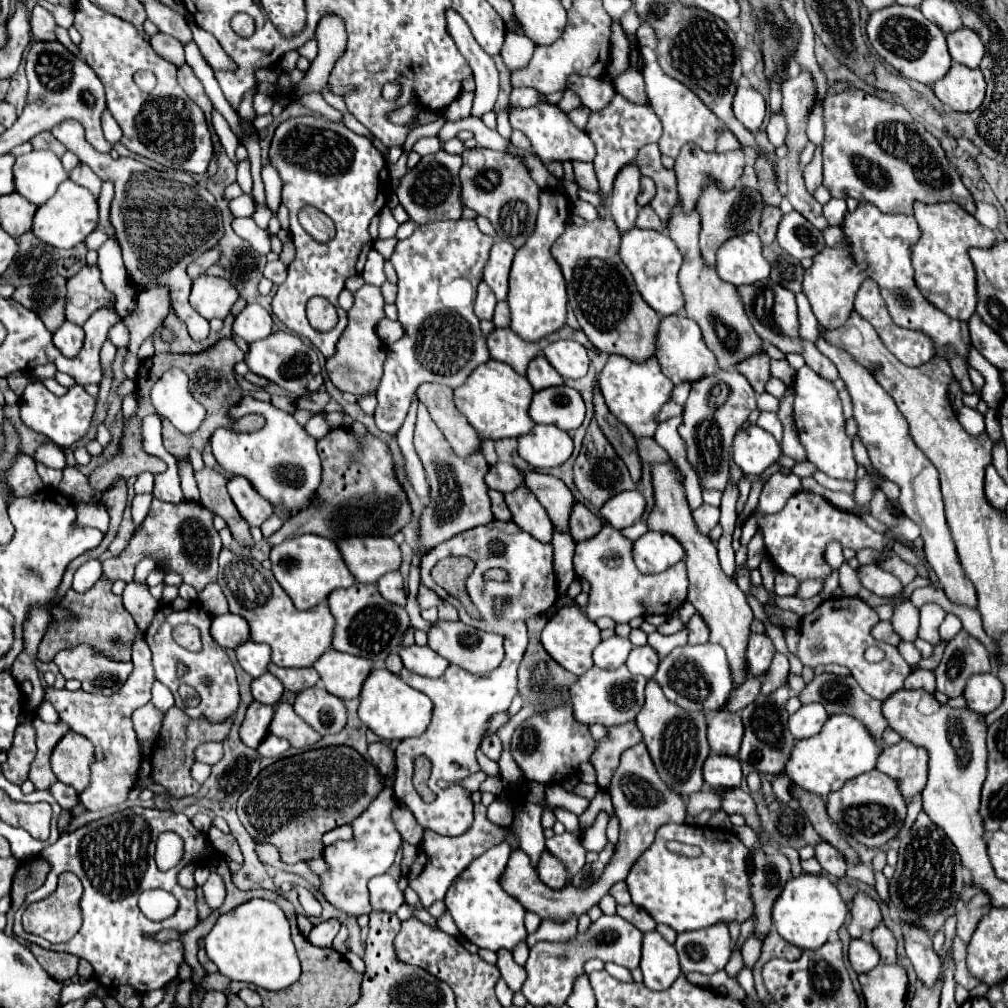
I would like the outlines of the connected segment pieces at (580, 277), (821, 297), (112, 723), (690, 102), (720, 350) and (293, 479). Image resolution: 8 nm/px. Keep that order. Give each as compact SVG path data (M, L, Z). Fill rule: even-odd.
M571 216L563 236L553 244L551 254L563 270L575 318L593 346L607 354L621 354L629 360L643 362L653 356L653 338L661 318L657 318L641 294L637 294L633 276L625 270L617 254L619 240L621 234L611 218L587 222L579 216Z
M861 202L857 206L855 212L847 212L845 222L843 222L843 232L845 238L849 240L849 248L825 248L823 252L819 252L813 258L813 266L809 270L805 270L805 280L803 280L803 294L807 296L807 300L811 302L813 314L817 318L817 322L823 328L839 328L851 314L853 310L853 298L855 292L859 288L859 284L865 278L873 278L879 284L879 290L887 302L887 310L893 318L893 322L897 326L903 328L911 328L911 330L923 330L927 332L933 342L935 342L935 350L937 356L943 358L943 346L953 346L961 356L967 356L967 348L969 348L969 330L967 330L967 322L949 318L947 314L943 314L941 310L937 310L915 286L913 280L913 266L911 266L911 258L909 258L909 246L919 238L919 226L915 222L913 216L903 216L903 214L885 214L881 210L877 210L873 204L865 204Z
M139 634L133 640L133 664L135 672L129 676L129 680L119 688L119 692L113 692L109 698L103 698L103 694L93 694L85 690L67 690L67 688L45 688L43 700L51 702L55 710L61 714L61 720L71 726L73 732L89 738L95 746L95 764L91 774L91 784L79 794L79 800L85 804L87 810L103 810L107 806L117 806L127 800L127 792L137 782L137 770L139 770L139 740L131 724L131 714L135 708L147 704L151 700L151 686L155 682L153 666L151 666L151 650Z
M641 24L639 30L637 30L637 46L639 46L639 54L643 58L641 74L645 78L645 90L647 90L647 96L649 96L649 106L655 110L655 114L661 118L661 124L663 124L663 136L659 138L661 154L677 158L679 150L689 142L697 144L705 152L715 152L717 136L725 130L723 124L715 118L715 114L687 86L681 86L681 82L677 82L675 78L669 78L659 68L659 64L655 60L655 52L653 52L655 44L657 44L657 36L655 36L653 28L649 28L647 24Z
M677 206L673 212L673 218L669 220L669 236L677 244L679 252L683 254L683 266L679 270L679 286L685 296L685 314L687 318L695 320L703 332L703 340L707 348L717 358L717 368L731 368L737 362L745 360L747 356L763 350L763 340L755 334L751 322L747 320L747 314L743 310L743 302L737 296L737 290L721 280L715 272L715 268L709 268L701 262L699 254L699 218L697 212L683 214Z
M245 396L237 406L233 406L233 410L229 410L233 420L247 414L265 416L265 426L253 434L235 434L231 430L219 428L211 436L211 448L217 464L235 476L247 478L251 486L275 508L275 512L299 512L301 506L307 506L309 498L313 498L317 486L321 484L321 460L315 448L315 440L291 414L275 408L271 402Z

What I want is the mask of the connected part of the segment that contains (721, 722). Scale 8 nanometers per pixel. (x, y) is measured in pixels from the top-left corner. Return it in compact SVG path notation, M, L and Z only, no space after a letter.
M721 710L707 724L707 742L711 754L735 756L739 752L741 738L743 738L743 726L737 714Z

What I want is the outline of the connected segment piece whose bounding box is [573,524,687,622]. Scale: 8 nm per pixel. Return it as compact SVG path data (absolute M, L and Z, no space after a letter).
M605 524L603 530L589 542L577 542L573 566L575 572L591 584L585 614L593 622L601 616L609 616L615 622L629 622L635 616L649 614L669 616L687 600L687 568L683 560L667 572L641 574L631 558L631 540L623 538L619 530L609 524Z

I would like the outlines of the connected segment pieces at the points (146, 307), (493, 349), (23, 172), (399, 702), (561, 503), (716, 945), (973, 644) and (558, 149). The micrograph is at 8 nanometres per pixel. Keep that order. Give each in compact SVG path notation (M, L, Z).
M151 288L141 294L141 300L137 300L137 308L127 316L125 326L129 330L129 346L127 346L127 356L123 360L123 370L127 378L137 376L139 368L139 356L137 350L141 342L159 330L169 314L169 294L163 288Z
M495 328L487 334L487 348L491 358L509 364L517 374L525 374L529 360L539 352L539 344L523 342L511 328Z
M29 152L15 158L13 166L15 192L33 204L47 202L61 180L67 180L67 172L61 160L53 152Z
M387 668L371 670L369 678L363 682L363 690L359 696L359 718L367 728L371 728L383 740L403 740L409 736L417 736L425 732L429 724L431 702L425 694L405 684L397 674L389 672Z
M525 472L525 486L537 496L541 506L547 510L553 528L557 532L569 534L569 516L575 506L575 496L571 490L555 476L539 474L539 472Z
M725 922L677 936L675 950L683 972L713 974L723 970L731 956L731 938Z
M965 630L953 638L943 654L943 660L933 670L937 678L937 690L949 698L963 696L965 684L973 674L991 672L989 652L985 646L969 636Z
M541 104L541 106L531 106L531 108L511 106L509 122L515 130L521 130L531 140L533 150L545 164L553 160L593 160L595 158L593 142L587 138L587 134L575 128L573 122L569 122L567 114L561 112L553 104Z

